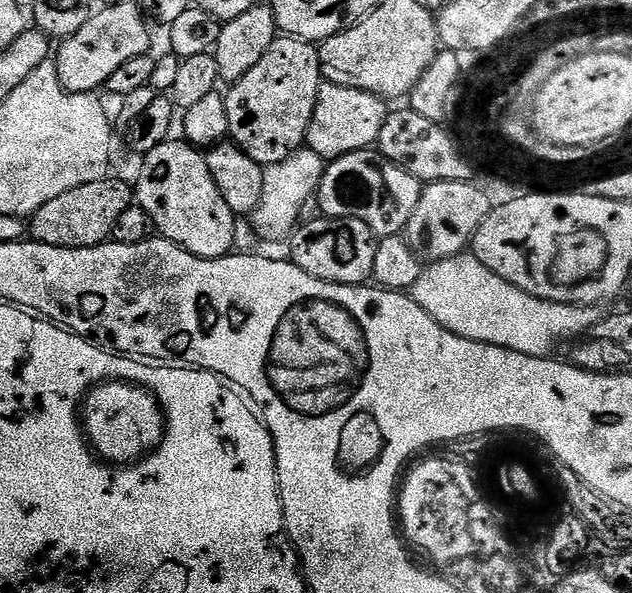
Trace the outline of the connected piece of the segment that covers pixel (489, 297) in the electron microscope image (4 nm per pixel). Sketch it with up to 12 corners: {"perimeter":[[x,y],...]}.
{"perimeter":[[472,254],[422,267],[411,295],[451,334],[548,357],[595,323]]}

